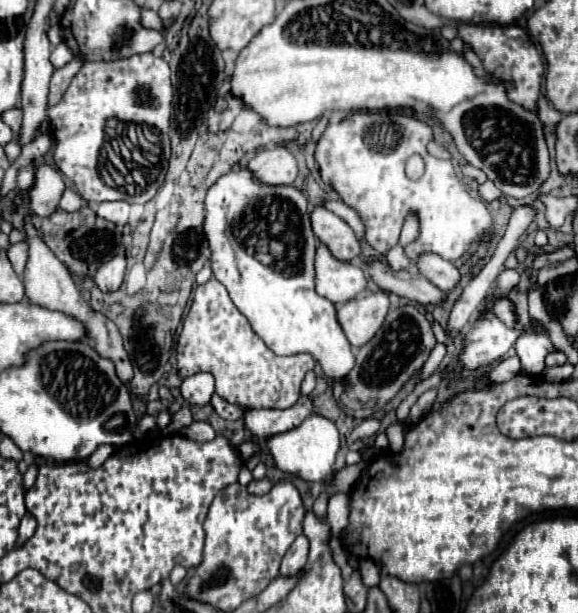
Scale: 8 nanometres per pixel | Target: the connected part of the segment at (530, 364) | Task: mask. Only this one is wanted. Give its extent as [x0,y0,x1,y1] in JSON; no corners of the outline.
[516,332,554,374]

